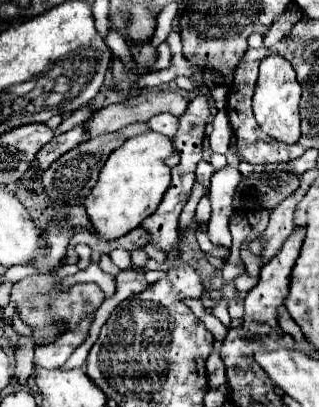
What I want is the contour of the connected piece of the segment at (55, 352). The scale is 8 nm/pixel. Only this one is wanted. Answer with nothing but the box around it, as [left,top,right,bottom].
[35,313,95,369]

